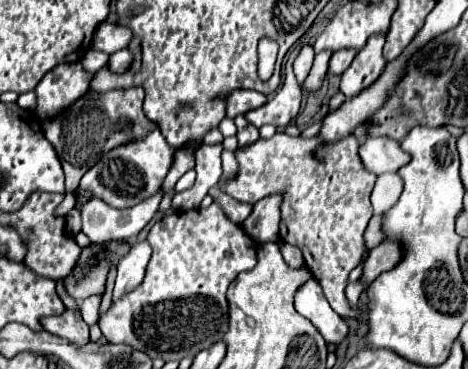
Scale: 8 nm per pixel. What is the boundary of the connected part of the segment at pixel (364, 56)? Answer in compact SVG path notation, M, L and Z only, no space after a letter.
M374 34L366 42L366 46L356 54L350 68L342 74L340 90L346 94L346 98L358 96L362 90L366 90L370 84L378 80L386 66L386 58L382 54L382 46L386 42L386 34Z

